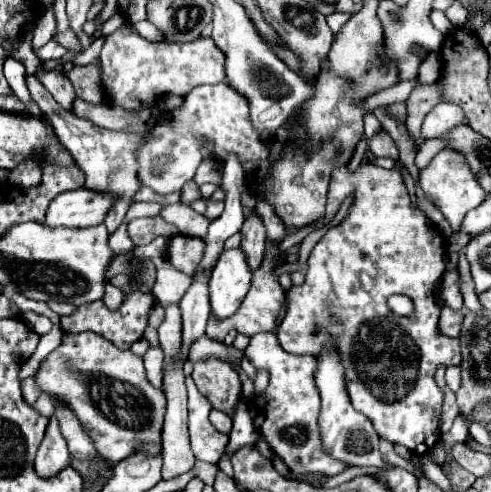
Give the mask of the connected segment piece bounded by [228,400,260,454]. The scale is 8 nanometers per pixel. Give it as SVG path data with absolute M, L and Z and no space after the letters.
M242 400L236 408L234 414L234 428L230 432L230 442L228 442L228 454L232 454L234 450L238 450L244 444L256 444L260 442L260 432L256 430L250 412L248 412L248 404Z

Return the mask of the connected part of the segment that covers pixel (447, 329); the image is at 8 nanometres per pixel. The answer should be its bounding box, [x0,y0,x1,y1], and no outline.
[438,308,464,338]

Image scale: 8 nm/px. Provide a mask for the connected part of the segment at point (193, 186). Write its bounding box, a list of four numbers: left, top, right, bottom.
[180,180,202,206]

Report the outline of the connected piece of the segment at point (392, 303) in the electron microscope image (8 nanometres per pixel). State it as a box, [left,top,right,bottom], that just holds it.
[388,296,414,316]

